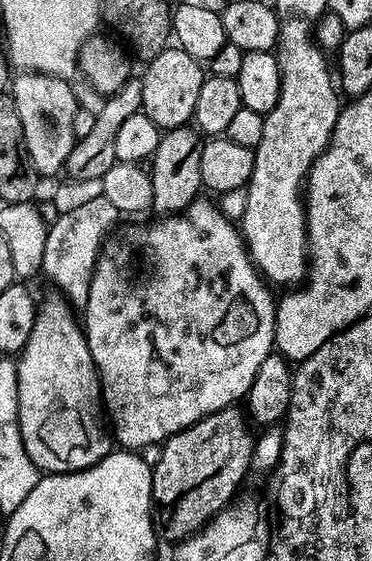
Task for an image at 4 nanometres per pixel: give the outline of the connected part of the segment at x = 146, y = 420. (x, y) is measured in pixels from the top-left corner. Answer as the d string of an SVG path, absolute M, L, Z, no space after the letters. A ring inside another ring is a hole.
M208 196L196 197L178 214L156 216L153 217L153 222L148 222L145 226L130 227L124 234L124 242L114 243L112 250L105 249L100 259L96 261L96 270L92 273L88 303L82 307L84 334L88 338L90 356L100 376L100 396L111 433L115 441L116 438L120 441L117 443L121 447L133 452L143 451L143 446L159 447L167 438L182 432L190 424L202 420L208 414L239 403L247 395L250 384L254 384L254 372L258 372L262 360L266 360L266 356L274 350L276 302L274 297L272 298L273 291L253 264L248 247L244 244L244 235L238 229L237 223L228 219L211 197L208 197L209 199L204 197ZM135 253L140 254L141 260L144 261L144 271L136 270Z

